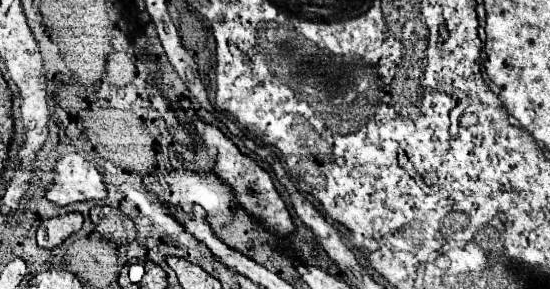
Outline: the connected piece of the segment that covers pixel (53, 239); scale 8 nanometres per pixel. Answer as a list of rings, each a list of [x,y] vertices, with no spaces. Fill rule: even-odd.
[[[79,212],[47,218],[37,228],[37,244],[43,248],[59,246],[63,240],[67,240],[81,226],[83,226],[83,216]]]

